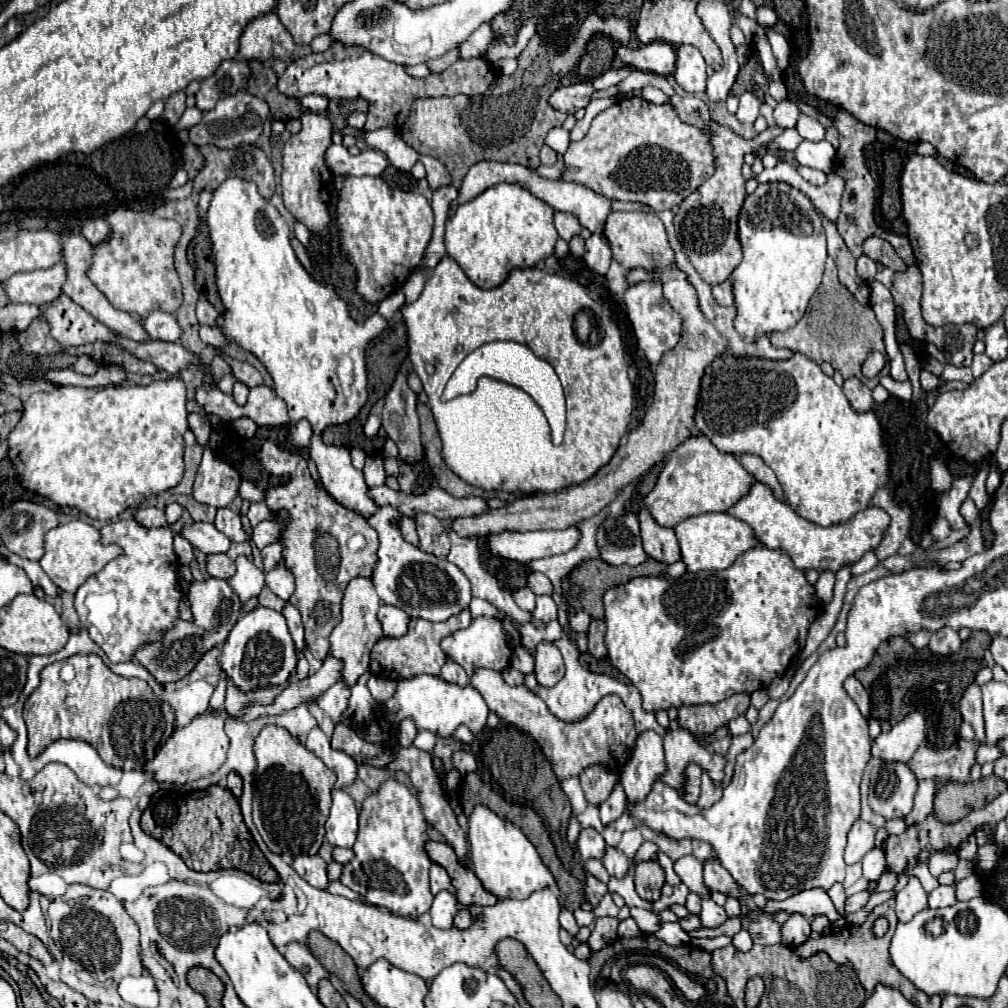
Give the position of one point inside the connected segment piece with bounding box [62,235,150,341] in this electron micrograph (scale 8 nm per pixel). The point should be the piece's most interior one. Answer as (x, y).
(76, 252)

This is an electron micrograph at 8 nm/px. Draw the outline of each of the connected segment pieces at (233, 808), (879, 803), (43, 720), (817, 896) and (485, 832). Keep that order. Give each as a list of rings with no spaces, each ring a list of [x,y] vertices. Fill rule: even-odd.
[[[218,785],[204,791],[180,793],[180,791],[158,791],[152,795],[150,805],[142,813],[142,829],[170,847],[184,863],[194,871],[218,871],[218,869],[240,869],[266,883],[278,883],[280,877],[268,865],[266,857],[254,843],[248,827],[242,821],[240,805],[236,797]]]
[[[882,763],[870,781],[870,809],[884,819],[904,819],[912,811],[916,785],[916,777],[906,763]]]
[[[72,655],[56,661],[42,669],[40,685],[24,703],[28,755],[38,757],[58,739],[82,739],[94,745],[108,765],[126,771],[138,769],[144,765],[146,751],[156,751],[162,733],[166,731],[162,701],[158,707],[154,707],[154,701],[156,697],[146,681],[126,679],[112,673],[98,655]],[[152,709],[154,715],[148,717]]]
[[[808,889],[800,891],[784,901],[768,901],[764,911],[788,911],[788,913],[800,913],[804,917],[816,917],[816,915],[826,915],[828,921],[834,925],[842,915],[836,911],[834,903],[830,901],[828,893],[824,889]]]
[[[478,805],[468,819],[468,825],[472,871],[492,895],[498,899],[524,899],[544,887],[554,885],[554,879],[536,853],[534,845],[512,821],[500,819],[486,805]]]

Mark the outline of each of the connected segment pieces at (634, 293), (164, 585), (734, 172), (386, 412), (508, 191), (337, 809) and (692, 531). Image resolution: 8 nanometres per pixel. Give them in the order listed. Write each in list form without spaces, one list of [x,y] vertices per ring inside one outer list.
[[[658,279],[630,285],[624,291],[624,303],[626,303],[628,319],[630,319],[630,323],[634,327],[634,333],[636,333],[638,347],[642,349],[642,353],[646,355],[646,359],[650,361],[650,365],[656,367],[660,363],[660,357],[668,349],[674,349],[676,343],[680,341],[682,317],[680,317],[680,313],[676,313],[672,309],[672,305],[668,303],[668,299],[662,295],[662,285],[660,285]]]
[[[120,519],[100,529],[100,543],[120,545],[124,553],[80,585],[74,607],[92,641],[112,663],[136,661],[138,647],[162,641],[164,633],[180,619],[180,561],[174,553],[172,537],[170,527],[146,529],[134,519]]]
[[[672,95],[670,97],[670,105],[676,109],[678,117],[684,123],[696,125],[698,129],[708,129],[708,137],[710,143],[714,145],[714,157],[716,157],[716,171],[710,179],[706,179],[694,193],[690,193],[680,207],[676,209],[674,215],[674,227],[676,233],[680,235],[680,243],[682,243],[682,251],[686,253],[688,261],[696,267],[696,271],[700,273],[700,277],[708,283],[708,285],[718,285],[724,279],[728,279],[734,271],[734,267],[740,263],[742,257],[742,245],[740,239],[736,237],[736,229],[738,229],[738,217],[740,217],[740,209],[744,205],[746,199],[746,191],[744,191],[744,179],[742,179],[742,163],[746,161],[748,165],[752,165],[754,161],[754,151],[760,149],[766,141],[774,139],[776,135],[782,133],[780,127],[768,129],[764,133],[760,133],[756,139],[744,139],[740,135],[736,135],[732,129],[710,123],[710,113],[708,107],[702,99],[698,97],[680,97],[680,95]]]
[[[402,365],[396,373],[394,385],[384,399],[384,409],[380,417],[388,437],[398,445],[400,457],[408,463],[414,463],[422,459],[424,449],[420,443],[416,393],[408,387],[408,375],[408,367]]]
[[[494,185],[476,199],[462,203],[446,221],[446,251],[480,289],[502,285],[512,269],[528,269],[554,253],[558,233],[552,225],[554,209],[520,185]]]
[[[332,789],[332,807],[326,819],[326,841],[334,847],[352,847],[358,833],[358,809],[342,789]]]
[[[704,513],[704,515],[688,517],[688,519],[680,521],[674,527],[674,531],[676,531],[680,555],[682,555],[682,561],[684,561],[688,573],[726,569],[734,563],[734,559],[740,553],[758,545],[752,529],[744,521],[738,521],[726,513]]]

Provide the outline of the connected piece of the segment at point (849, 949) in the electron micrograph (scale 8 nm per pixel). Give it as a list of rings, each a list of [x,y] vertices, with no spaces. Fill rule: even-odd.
[[[890,899],[882,903],[882,905],[876,906],[874,911],[868,915],[868,919],[866,919],[864,925],[860,925],[860,927],[846,925],[846,927],[840,931],[840,935],[828,933],[828,935],[820,935],[818,939],[808,937],[806,943],[802,943],[802,945],[798,945],[798,947],[794,949],[794,953],[796,953],[800,959],[808,959],[808,957],[812,957],[816,951],[824,951],[824,953],[828,953],[828,957],[830,957],[832,961],[836,961],[838,965],[848,965],[848,963],[850,963],[850,967],[856,971],[860,983],[864,985],[864,989],[866,989],[868,993],[872,993],[874,987],[876,987],[878,983],[882,983],[882,985],[888,985],[888,987],[898,989],[906,999],[914,1001],[914,999],[916,999],[916,987],[894,967],[890,953],[888,953],[888,945],[890,945],[897,923],[895,899]],[[880,915],[884,915],[884,917],[888,919],[889,928],[888,933],[886,933],[882,939],[876,939],[876,937],[872,937],[870,927],[872,927],[874,919],[880,917]]]

